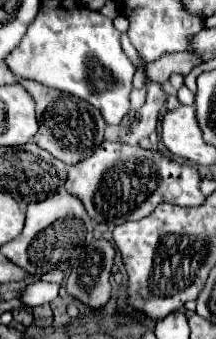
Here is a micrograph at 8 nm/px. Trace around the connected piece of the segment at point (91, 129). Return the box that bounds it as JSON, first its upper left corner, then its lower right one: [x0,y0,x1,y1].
[19,79,107,165]

